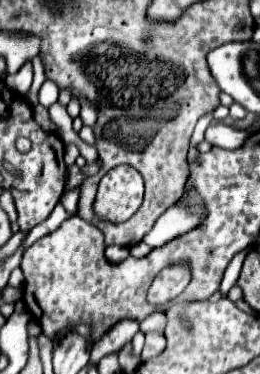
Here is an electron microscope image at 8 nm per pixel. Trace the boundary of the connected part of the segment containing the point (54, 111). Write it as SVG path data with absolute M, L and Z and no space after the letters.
M56 101L48 110L52 122L58 125L58 135L60 135L60 139L62 139L64 143L72 143L74 129L72 129L72 117L68 115L66 107Z

